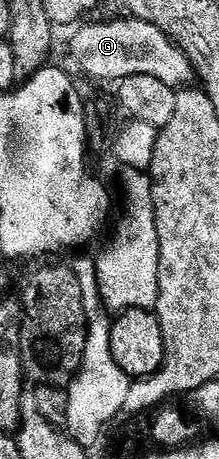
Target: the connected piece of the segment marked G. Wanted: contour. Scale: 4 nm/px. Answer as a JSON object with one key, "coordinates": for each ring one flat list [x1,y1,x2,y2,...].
{"coordinates":[[133,16,125,17,115,22,79,25,70,42,70,54,75,64,88,77,103,78,112,84,130,76,152,76,173,88,189,87,196,75,184,51,167,34,160,32,160,28]]}

